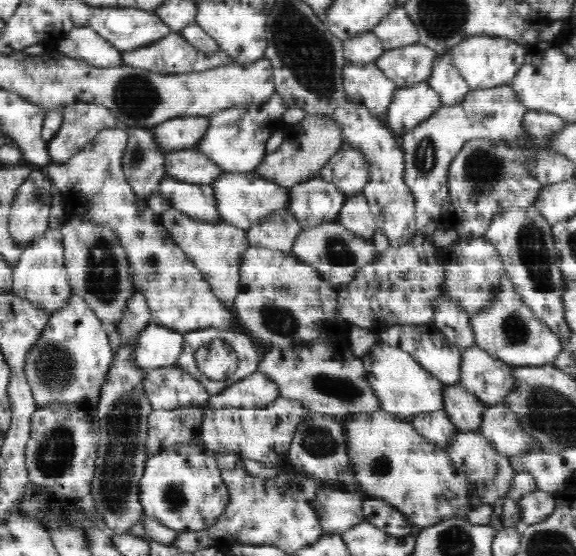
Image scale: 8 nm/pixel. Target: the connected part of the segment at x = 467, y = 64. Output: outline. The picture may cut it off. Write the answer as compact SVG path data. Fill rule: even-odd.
M478 35L464 38L460 44L451 48L450 53L453 66L464 77L469 87L472 90L484 90L500 85L511 85L514 76L524 64L530 47L508 37L492 38L492 36Z

